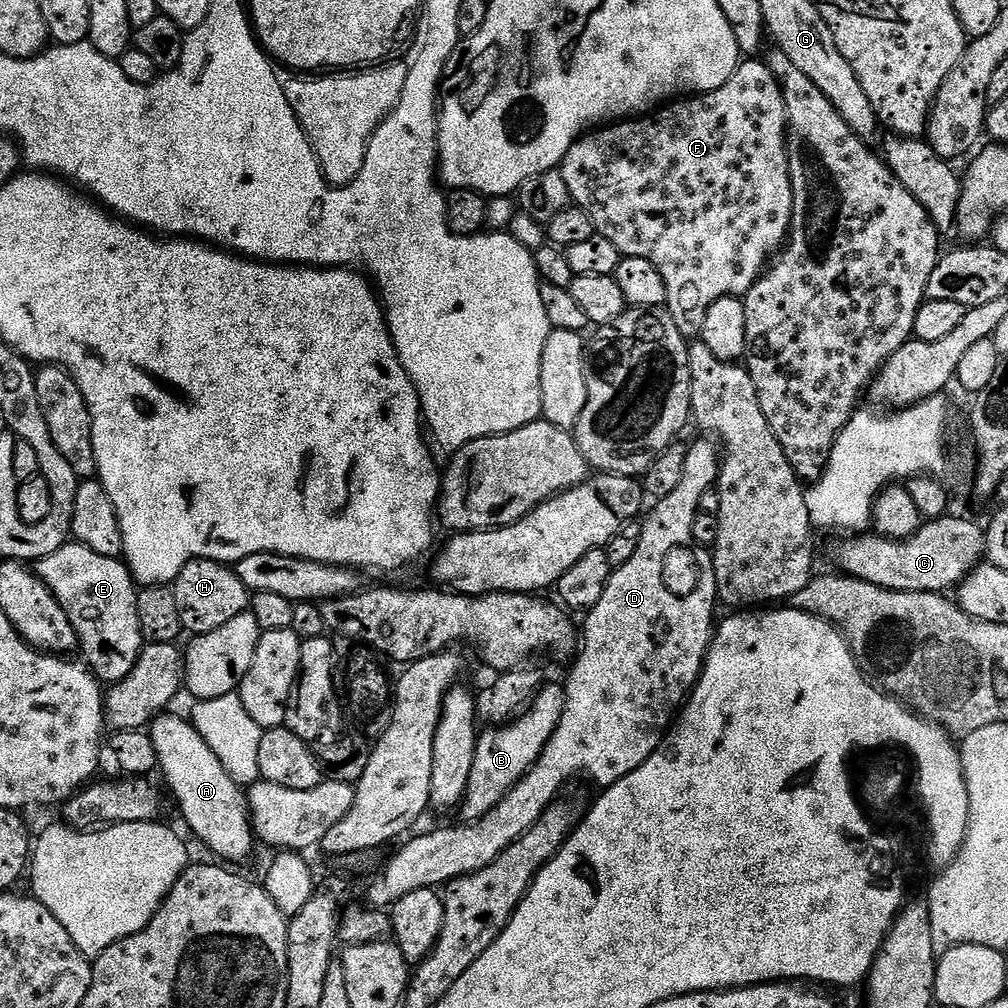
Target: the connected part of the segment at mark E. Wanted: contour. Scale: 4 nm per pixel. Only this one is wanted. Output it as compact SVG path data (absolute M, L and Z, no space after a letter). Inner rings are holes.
M69 542L54 550L54 554L35 561L34 571L58 598L62 610L66 610L66 618L70 618L70 626L74 626L76 637L80 639L79 651L84 652L83 659L92 675L108 686L122 682L122 678L134 670L134 662L138 662L140 651L145 646L138 626L138 585L132 579L132 571L128 569L127 563L114 556L94 554L94 550L86 546Z

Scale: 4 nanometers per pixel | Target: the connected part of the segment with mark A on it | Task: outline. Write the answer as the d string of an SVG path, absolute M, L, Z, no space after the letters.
M161 714L152 721L150 725L150 735L154 742L154 750L158 750L158 772L159 775L164 775L164 780L168 783L168 788L172 791L172 796L176 799L177 804L180 806L180 812L184 815L186 823L192 827L192 832L213 852L216 857L224 862L232 862L228 860L244 860L252 852L252 844L254 845L254 833L252 830L252 822L248 814L248 802L245 793L242 791L241 785L234 778L230 778L230 774L226 774L226 766L222 766L222 762L218 762L218 754L214 754L214 750L210 750L208 740L202 738L202 734L198 734L198 730L192 725L191 719L180 716L168 716L172 714Z

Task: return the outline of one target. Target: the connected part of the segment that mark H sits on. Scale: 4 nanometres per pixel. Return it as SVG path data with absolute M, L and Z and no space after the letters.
M192 560L176 575L171 585L178 602L178 618L182 618L184 632L193 637L210 634L218 626L226 626L230 618L249 611L250 593L236 577L235 571L227 563L218 560Z

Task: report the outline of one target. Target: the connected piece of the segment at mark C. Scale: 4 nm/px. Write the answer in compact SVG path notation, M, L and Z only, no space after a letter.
M949 514L938 520L921 523L920 528L908 540L887 540L885 536L875 534L856 534L844 538L836 552L840 563L839 571L858 580L865 580L879 588L898 590L899 592L938 592L947 593L947 588L955 589L981 563L984 551L985 529L964 516Z

